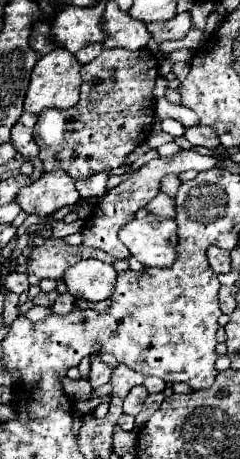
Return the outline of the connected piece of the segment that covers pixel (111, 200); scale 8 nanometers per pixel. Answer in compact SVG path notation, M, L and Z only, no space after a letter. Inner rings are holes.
M183 150L183 152L179 152L179 154L171 156L171 158L155 158L155 160L147 162L139 172L135 172L131 178L127 178L123 184L119 184L117 188L109 190L101 198L101 202L97 204L93 222L89 222L85 226L85 230L83 230L83 246L99 248L99 250L103 250L103 252L107 252L107 254L111 254L111 256L115 256L119 260L121 258L129 258L129 250L127 250L125 244L121 244L121 240L117 238L117 234L119 234L119 230L127 222L133 220L133 216L135 216L135 212L139 208L143 208L149 200L153 200L157 196L161 178L165 174L171 174L171 172L175 172L175 174L185 172L185 170L197 170L197 172L201 172L201 170L211 170L211 168L219 168L219 166L221 166L221 158L219 156L203 156L203 154L195 152L195 150L191 150L191 152Z

